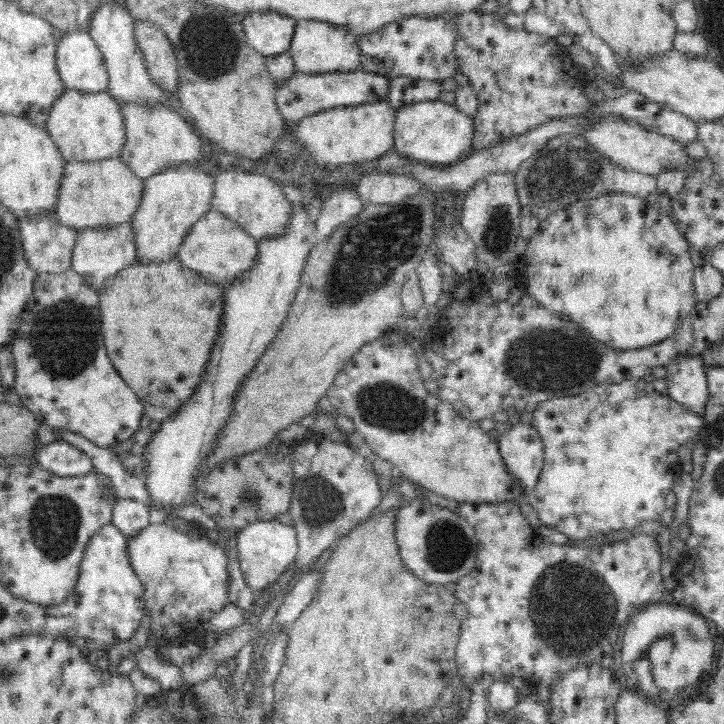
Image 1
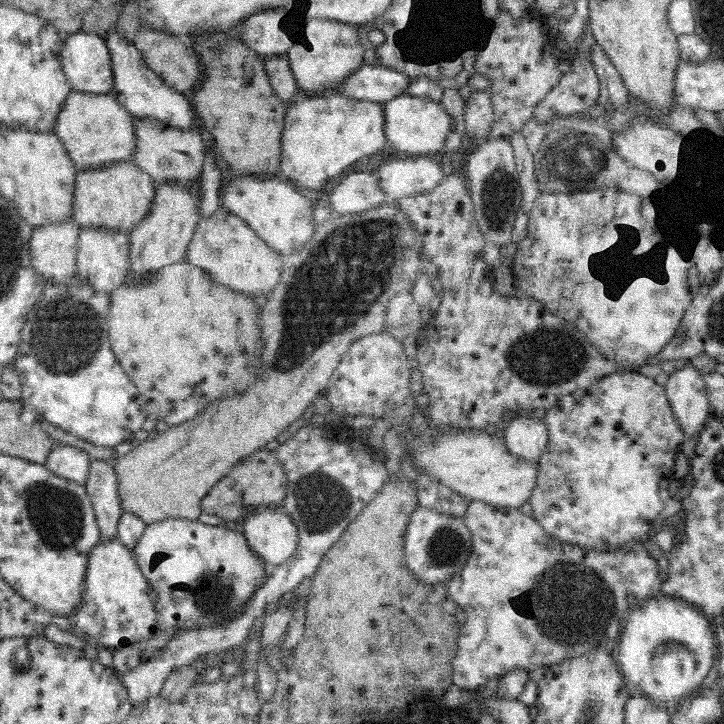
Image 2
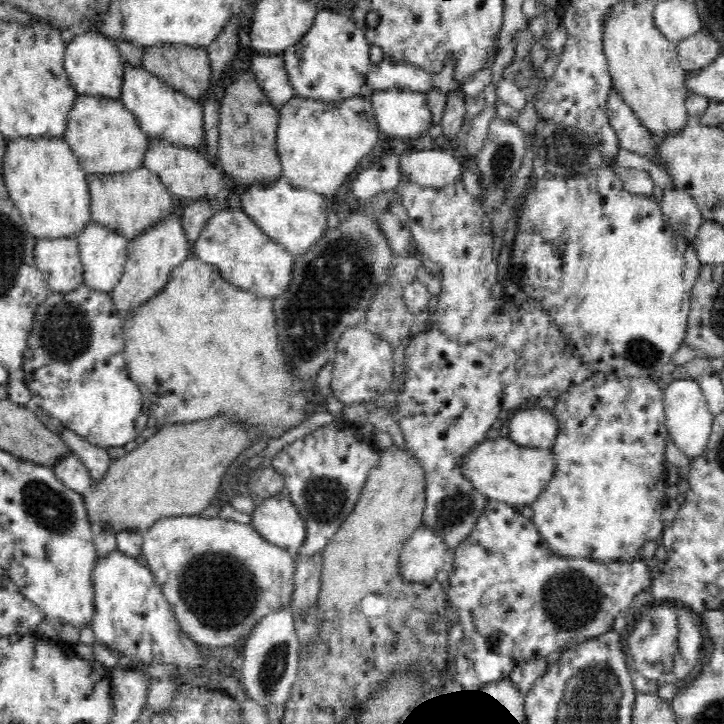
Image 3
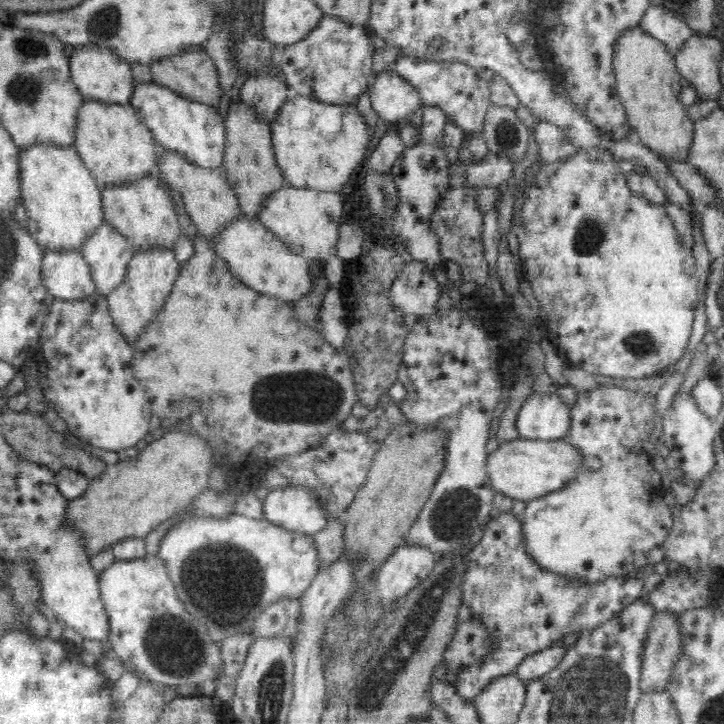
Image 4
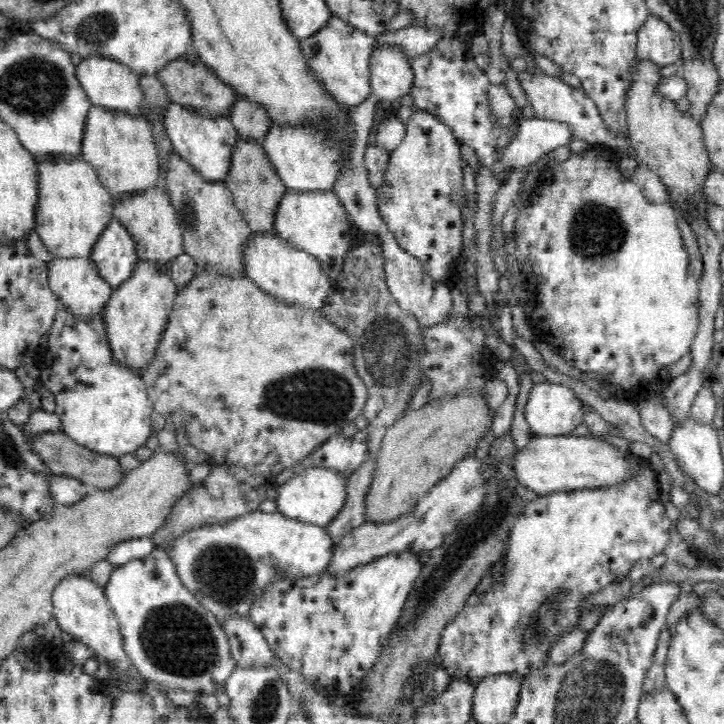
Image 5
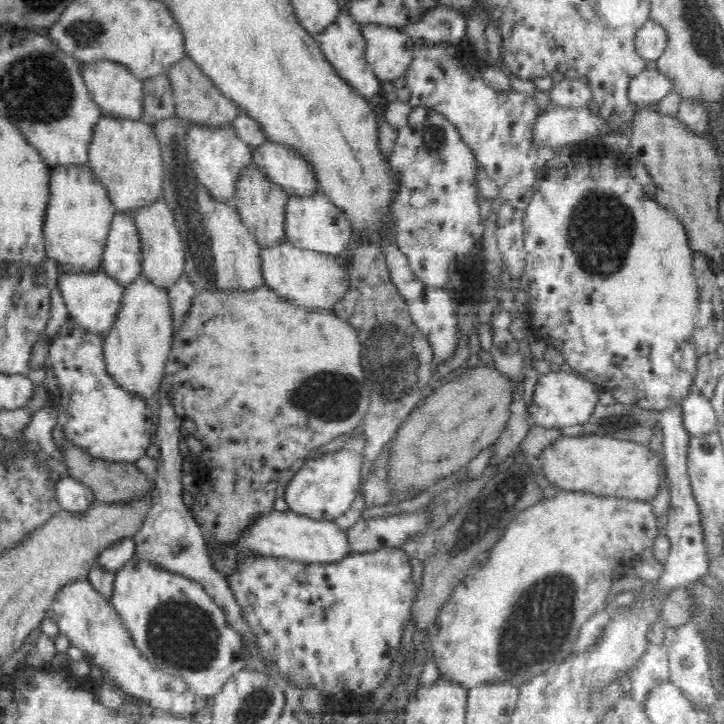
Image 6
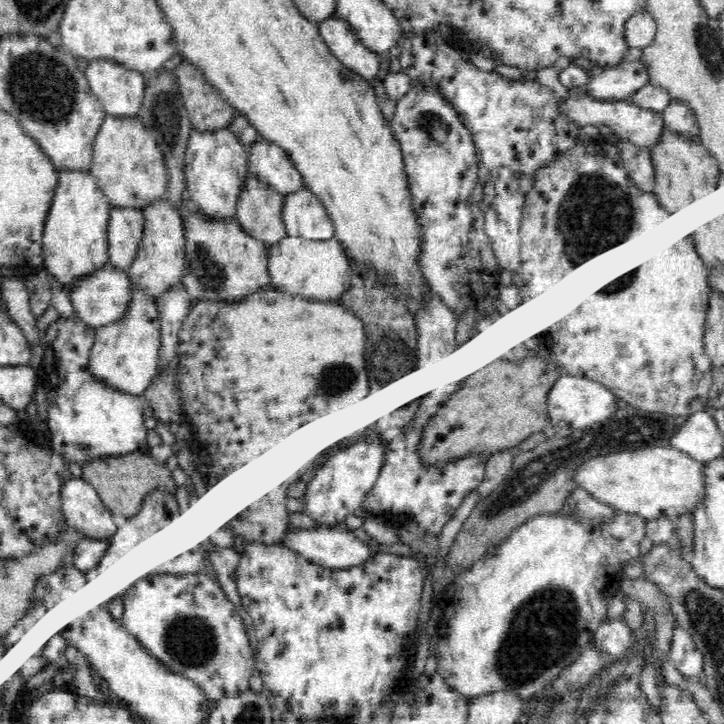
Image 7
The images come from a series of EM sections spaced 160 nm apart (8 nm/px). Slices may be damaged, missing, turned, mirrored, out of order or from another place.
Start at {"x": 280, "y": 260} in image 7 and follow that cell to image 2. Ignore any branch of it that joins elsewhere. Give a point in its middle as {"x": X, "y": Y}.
{"x": 235, "y": 256}

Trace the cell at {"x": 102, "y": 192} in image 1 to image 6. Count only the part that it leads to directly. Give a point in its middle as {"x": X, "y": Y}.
{"x": 163, "y": 262}

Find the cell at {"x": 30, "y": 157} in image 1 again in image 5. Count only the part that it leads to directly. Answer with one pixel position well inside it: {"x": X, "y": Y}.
{"x": 74, "y": 209}

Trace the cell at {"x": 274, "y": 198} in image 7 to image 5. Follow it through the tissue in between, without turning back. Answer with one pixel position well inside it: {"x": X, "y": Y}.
{"x": 257, "y": 190}

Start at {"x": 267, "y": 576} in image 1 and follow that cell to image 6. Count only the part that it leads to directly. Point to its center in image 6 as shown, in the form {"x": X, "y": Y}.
{"x": 324, "y": 488}

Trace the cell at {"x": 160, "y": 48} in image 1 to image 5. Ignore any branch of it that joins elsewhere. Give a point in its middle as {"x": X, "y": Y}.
{"x": 190, "y": 84}

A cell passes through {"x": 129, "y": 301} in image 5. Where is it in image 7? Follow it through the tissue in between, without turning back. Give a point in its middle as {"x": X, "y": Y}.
{"x": 125, "y": 357}

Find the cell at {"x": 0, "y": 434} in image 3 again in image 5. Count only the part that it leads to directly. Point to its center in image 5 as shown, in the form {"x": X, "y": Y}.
{"x": 64, "y": 456}

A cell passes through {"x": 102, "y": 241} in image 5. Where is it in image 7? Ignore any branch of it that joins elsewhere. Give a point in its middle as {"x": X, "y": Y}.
{"x": 127, "y": 225}

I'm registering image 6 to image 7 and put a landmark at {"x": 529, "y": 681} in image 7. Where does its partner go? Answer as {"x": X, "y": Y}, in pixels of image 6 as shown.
{"x": 524, "y": 674}

